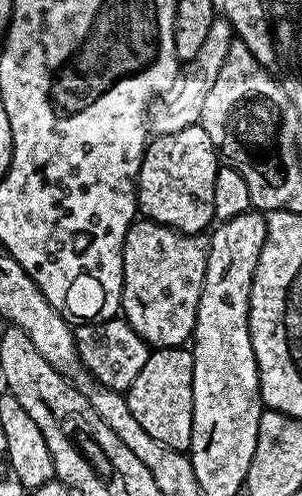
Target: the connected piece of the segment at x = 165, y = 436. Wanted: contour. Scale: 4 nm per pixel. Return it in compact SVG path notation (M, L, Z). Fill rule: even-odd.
M187 346L162 347L149 354L142 373L134 377L129 385L126 398L130 413L134 413L138 425L175 451L187 452L192 446L192 410L194 393L192 392L192 352Z

